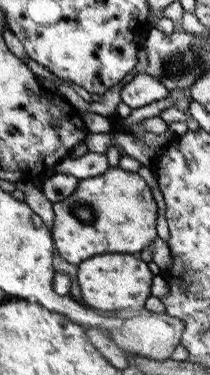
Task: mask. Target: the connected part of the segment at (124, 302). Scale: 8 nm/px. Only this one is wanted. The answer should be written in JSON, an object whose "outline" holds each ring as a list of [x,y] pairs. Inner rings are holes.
{"outline":[[[107,253],[78,264],[78,284],[83,301],[86,306],[102,312],[124,308],[143,310],[146,300],[151,297],[150,286],[154,276],[144,260],[130,254]]]}

